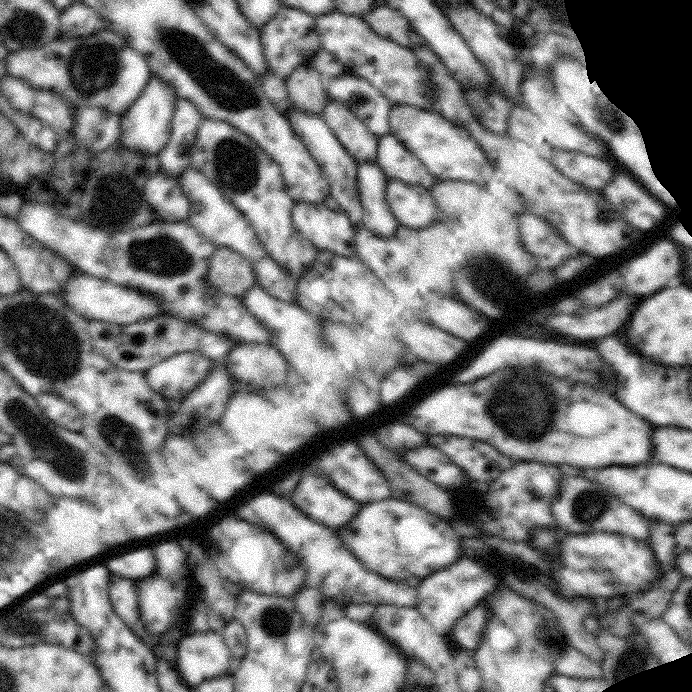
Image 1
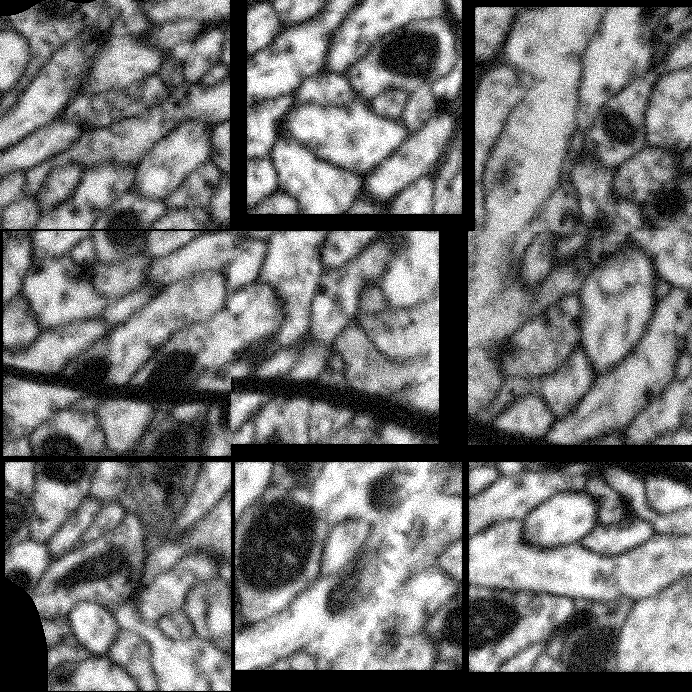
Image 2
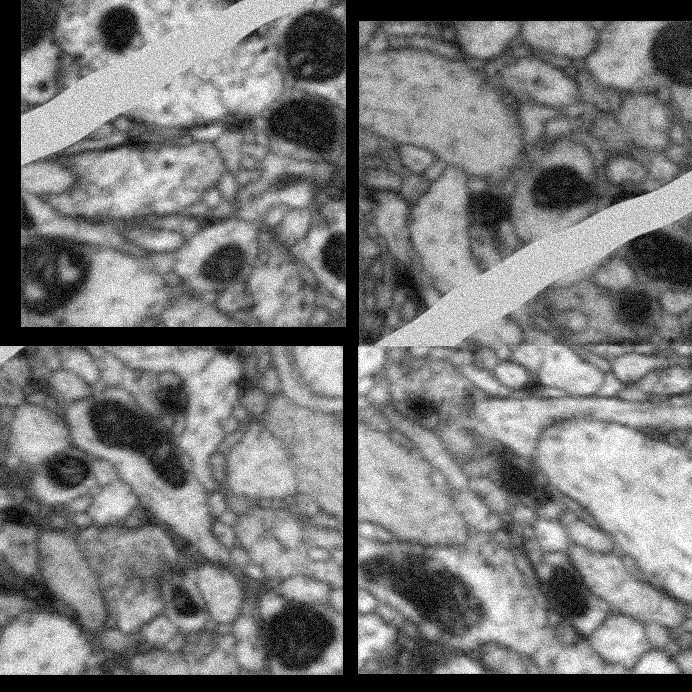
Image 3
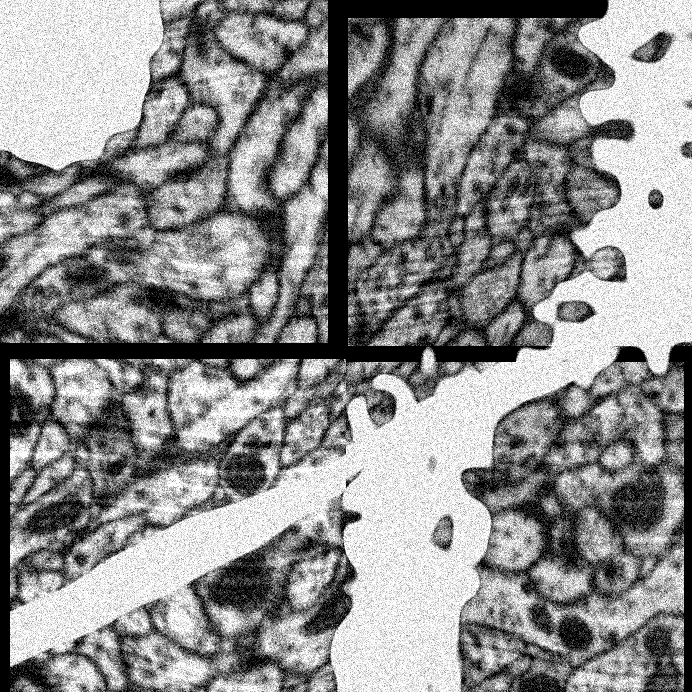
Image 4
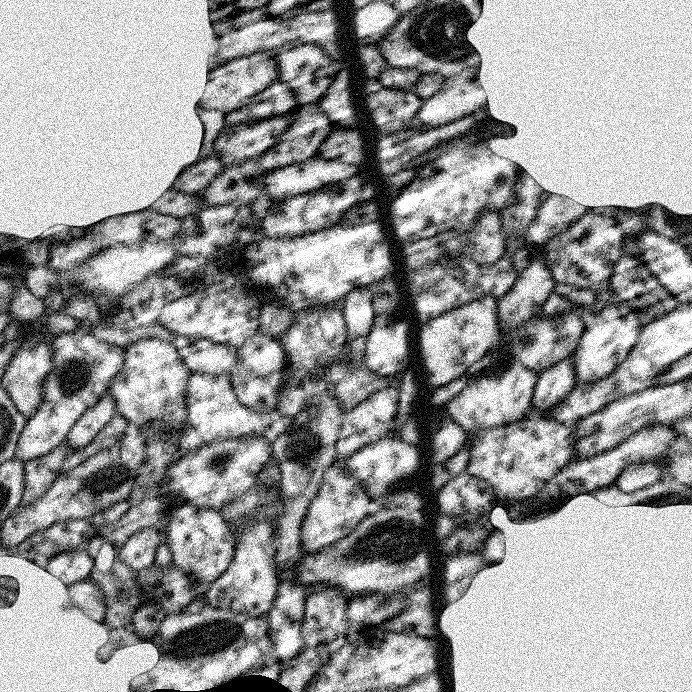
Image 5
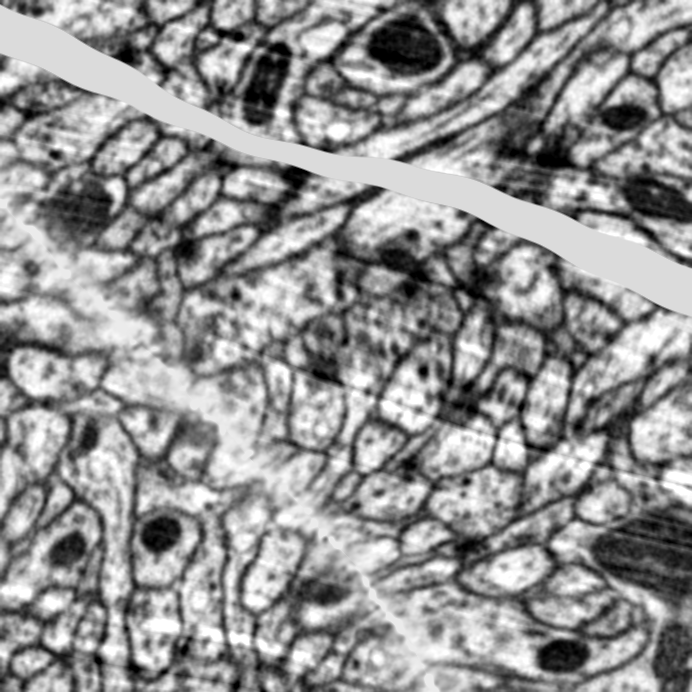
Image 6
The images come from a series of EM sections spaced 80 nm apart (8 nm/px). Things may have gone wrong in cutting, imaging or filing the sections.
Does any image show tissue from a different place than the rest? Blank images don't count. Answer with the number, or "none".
3

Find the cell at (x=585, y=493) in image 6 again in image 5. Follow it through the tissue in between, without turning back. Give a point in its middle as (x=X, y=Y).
(x=638, y=476)

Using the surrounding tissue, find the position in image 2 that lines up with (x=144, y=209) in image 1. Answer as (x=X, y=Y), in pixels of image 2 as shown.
(x=187, y=418)

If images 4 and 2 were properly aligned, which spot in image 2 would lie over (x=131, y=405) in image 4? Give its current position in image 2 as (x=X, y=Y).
(x=180, y=424)

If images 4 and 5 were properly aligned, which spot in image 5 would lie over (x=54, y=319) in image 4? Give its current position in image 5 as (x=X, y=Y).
(x=164, y=317)

